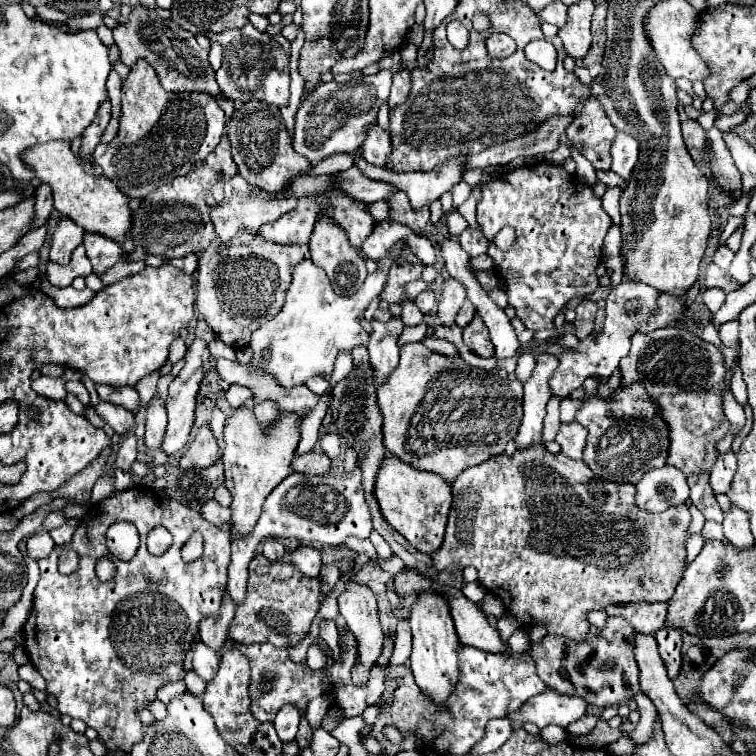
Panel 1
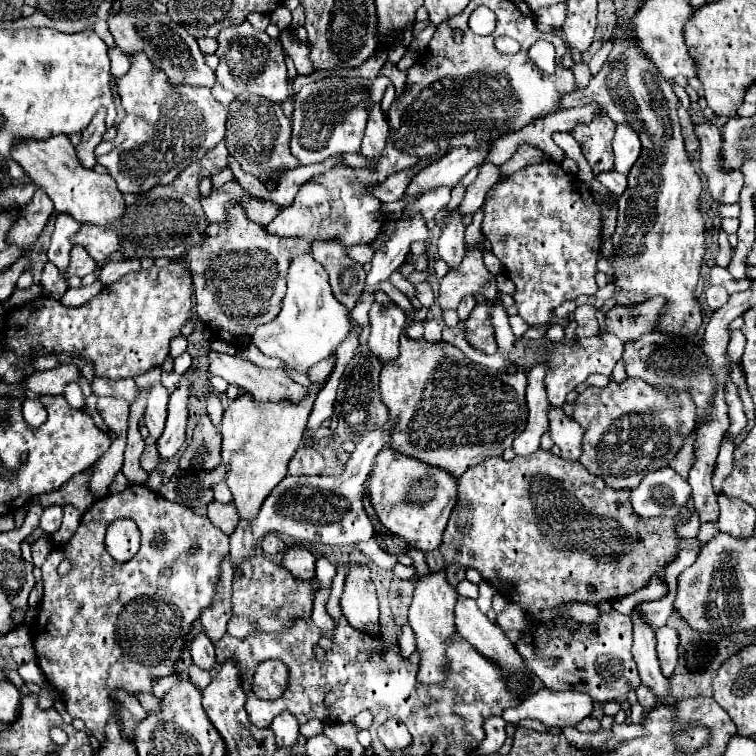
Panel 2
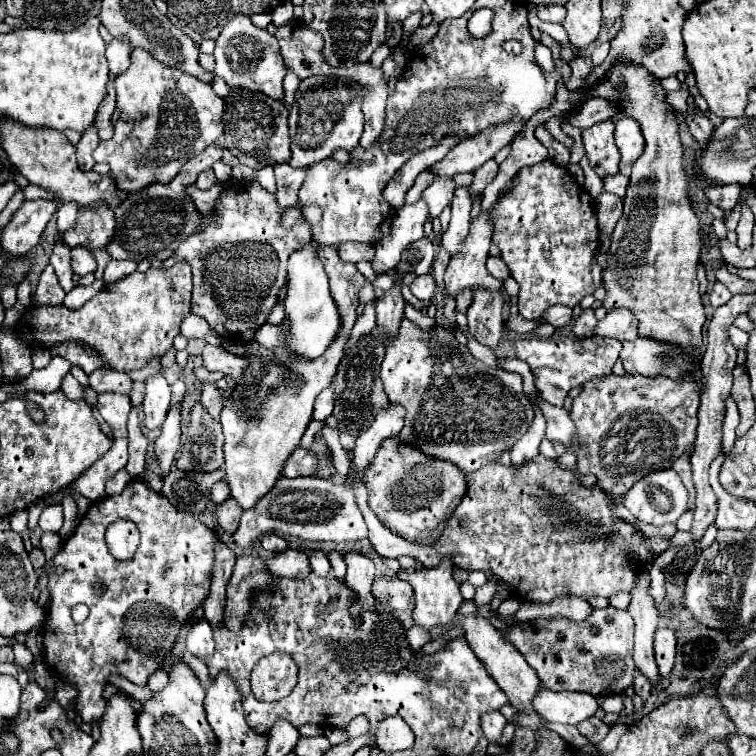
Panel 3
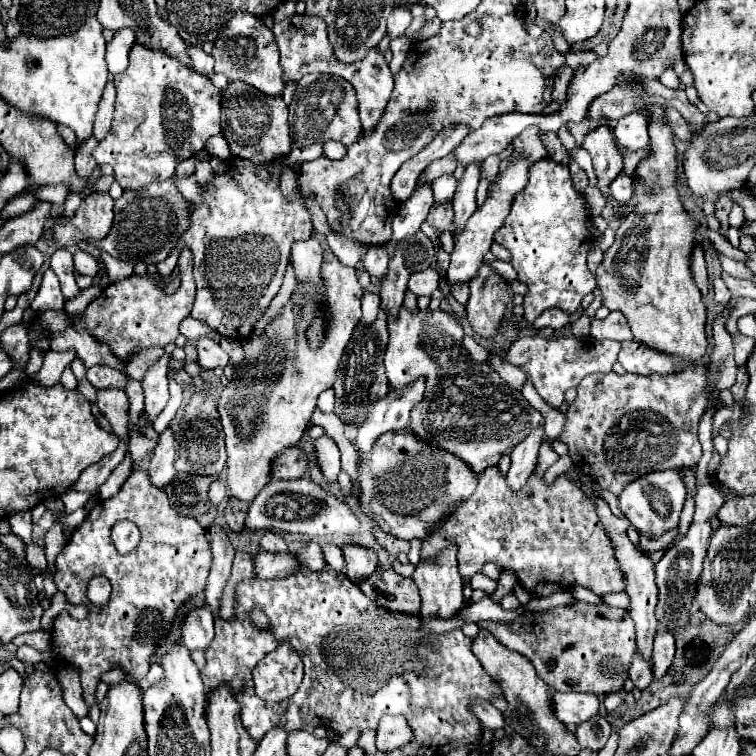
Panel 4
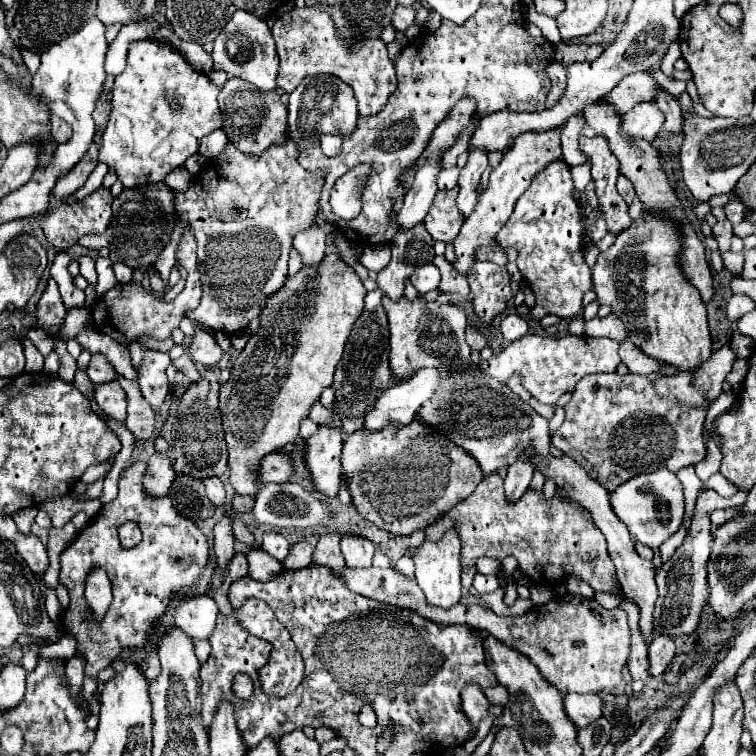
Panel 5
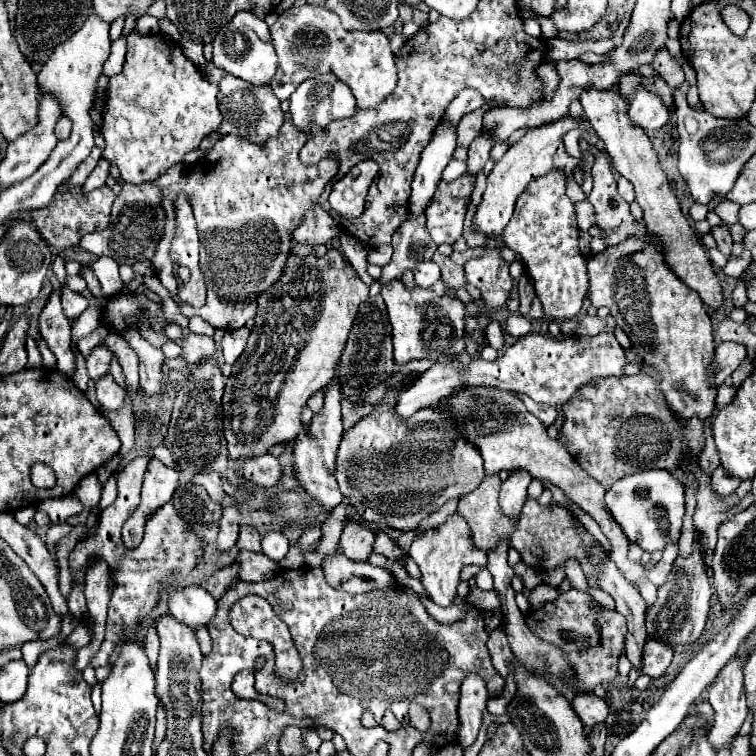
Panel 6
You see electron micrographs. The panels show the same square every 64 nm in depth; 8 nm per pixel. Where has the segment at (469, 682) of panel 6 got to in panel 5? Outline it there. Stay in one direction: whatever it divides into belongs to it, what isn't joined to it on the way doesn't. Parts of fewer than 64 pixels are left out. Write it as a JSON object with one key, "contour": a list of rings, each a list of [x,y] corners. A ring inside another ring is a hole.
{"contour":[[[466,686],[462,694],[462,706],[464,714],[472,718],[472,726],[478,726],[478,722],[486,716],[490,716],[490,702],[486,700],[482,690],[476,690],[476,686]]]}

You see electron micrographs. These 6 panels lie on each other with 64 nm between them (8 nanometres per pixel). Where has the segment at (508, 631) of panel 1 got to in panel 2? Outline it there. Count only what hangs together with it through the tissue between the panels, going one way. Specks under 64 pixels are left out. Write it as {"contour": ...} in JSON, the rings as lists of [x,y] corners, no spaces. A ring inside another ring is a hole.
{"contour":[[[512,602],[506,604],[506,608],[496,616],[496,624],[506,630],[524,630],[526,628],[526,614],[520,614],[518,606],[512,606]]]}

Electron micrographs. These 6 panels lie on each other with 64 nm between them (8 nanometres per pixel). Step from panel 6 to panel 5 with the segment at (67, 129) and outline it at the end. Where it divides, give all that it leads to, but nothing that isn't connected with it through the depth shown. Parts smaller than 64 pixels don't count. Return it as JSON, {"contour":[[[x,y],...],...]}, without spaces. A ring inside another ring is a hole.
{"contour":[[[51,114],[51,130],[57,143],[65,143],[72,136],[72,129],[69,124],[64,122],[61,118],[56,115]]]}

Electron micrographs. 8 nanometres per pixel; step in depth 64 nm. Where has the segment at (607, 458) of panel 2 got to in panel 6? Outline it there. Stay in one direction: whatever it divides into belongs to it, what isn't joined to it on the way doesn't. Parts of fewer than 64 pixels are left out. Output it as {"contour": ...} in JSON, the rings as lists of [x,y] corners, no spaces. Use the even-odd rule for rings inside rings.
{"contour":[[[720,342],[716,346],[716,358],[712,360],[712,370],[716,370],[716,388],[740,366],[740,362],[746,358],[744,344],[736,342]],[[640,372],[634,376],[604,376],[594,378],[580,386],[580,390],[562,408],[566,422],[558,432],[558,444],[604,488],[610,488],[624,476],[636,474],[650,468],[676,470],[686,460],[696,460],[704,450],[704,428],[702,420],[694,414],[692,418],[678,418],[676,412],[666,404],[664,392],[658,388],[658,380]]]}

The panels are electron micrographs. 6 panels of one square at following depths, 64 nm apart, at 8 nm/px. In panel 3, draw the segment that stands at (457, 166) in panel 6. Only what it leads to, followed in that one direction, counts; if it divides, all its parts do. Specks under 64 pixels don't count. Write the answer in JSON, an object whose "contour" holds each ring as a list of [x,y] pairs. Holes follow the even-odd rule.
{"contour":[[[436,178],[422,194],[424,202],[428,204],[428,212],[430,216],[440,216],[440,212],[452,202],[454,196],[454,182],[452,180],[444,180],[444,178]]]}

